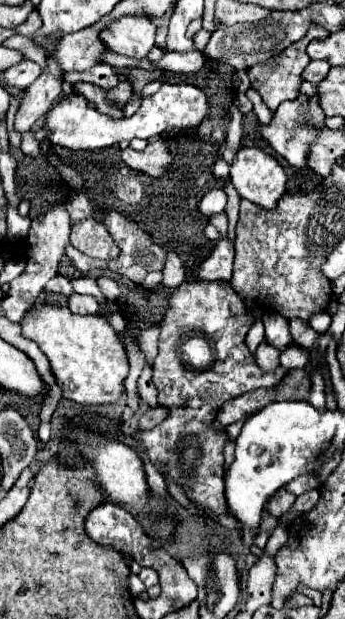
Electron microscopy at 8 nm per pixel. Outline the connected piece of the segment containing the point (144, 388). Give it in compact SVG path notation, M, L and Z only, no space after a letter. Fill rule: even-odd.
M147 364L147 366L143 368L143 372L141 372L141 376L139 376L137 390L139 390L141 400L143 400L147 406L157 408L157 406L159 406L159 402L157 402L157 396L155 396L155 386L153 386L153 384L149 384L149 370L151 370L151 366Z

